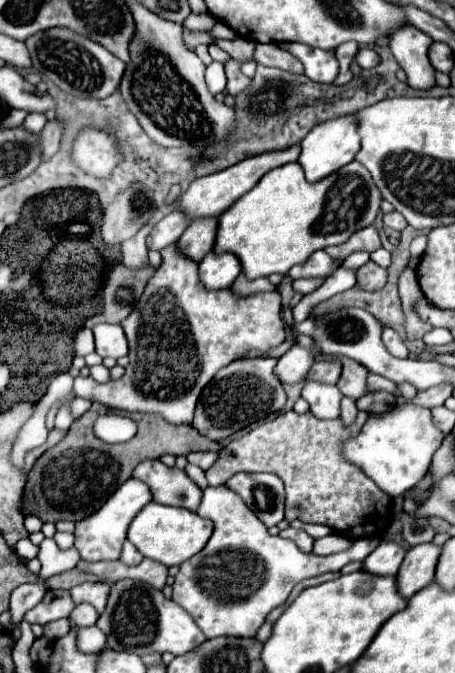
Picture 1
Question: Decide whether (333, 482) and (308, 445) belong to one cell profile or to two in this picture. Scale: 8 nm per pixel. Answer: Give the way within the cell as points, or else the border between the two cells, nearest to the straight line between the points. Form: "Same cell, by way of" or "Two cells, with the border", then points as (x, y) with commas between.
Same cell, by way of (323, 462)

